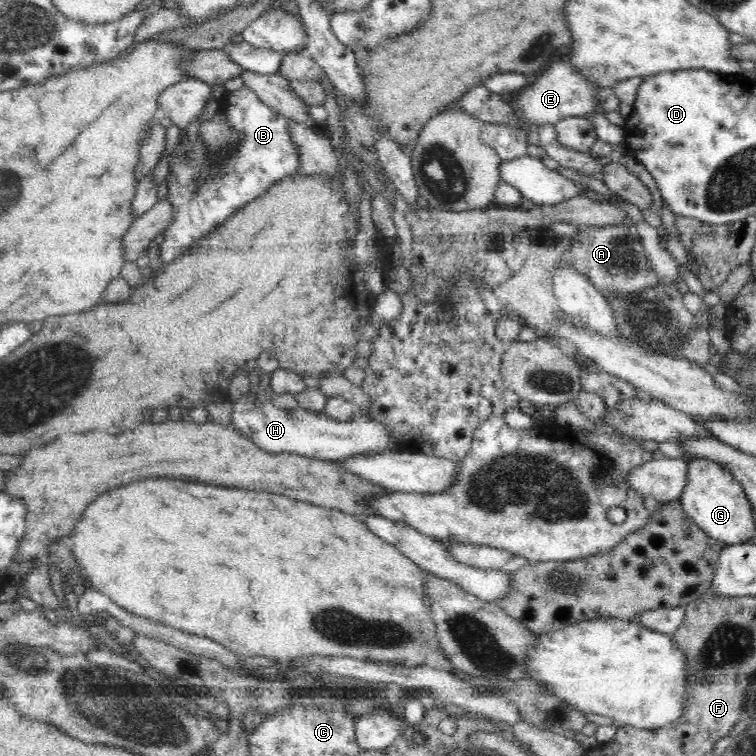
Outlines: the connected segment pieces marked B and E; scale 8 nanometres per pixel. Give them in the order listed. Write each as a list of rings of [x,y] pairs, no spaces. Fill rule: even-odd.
[[[246,86],[240,87],[239,89],[233,91],[227,91],[223,96],[221,96],[217,100],[218,109],[223,112],[223,114],[225,114],[225,120],[227,120],[227,123],[233,128],[233,130],[235,130],[235,132],[237,132],[239,143],[235,147],[230,147],[223,154],[224,158],[222,158],[220,166],[211,166],[211,164],[209,164],[211,162],[211,158],[208,157],[208,149],[206,149],[206,147],[204,147],[204,143],[202,143],[202,135],[198,134],[197,136],[194,136],[193,139],[190,139],[190,136],[186,135],[185,139],[181,140],[179,138],[177,140],[178,145],[176,148],[174,148],[173,154],[169,156],[170,160],[166,160],[166,168],[169,169],[169,172],[167,174],[167,188],[169,189],[167,199],[173,206],[175,213],[173,219],[171,220],[171,223],[169,224],[169,227],[166,227],[162,232],[164,234],[164,240],[159,248],[159,258],[161,258],[160,260],[162,260],[164,263],[170,263],[174,259],[177,259],[178,257],[181,257],[182,255],[185,255],[186,253],[190,252],[190,248],[194,244],[198,243],[202,237],[209,235],[212,231],[215,231],[218,227],[221,227],[222,223],[225,223],[226,220],[228,220],[233,214],[236,214],[236,212],[238,212],[242,207],[244,207],[245,204],[248,204],[250,201],[253,201],[259,196],[262,196],[272,185],[279,183],[280,180],[282,180],[283,178],[291,177],[296,173],[301,173],[299,170],[299,152],[297,151],[297,148],[293,145],[293,142],[291,141],[289,135],[288,123],[290,120],[288,118],[278,113],[278,111],[272,109],[270,105],[267,105],[265,102],[262,102],[262,100],[260,100],[260,97],[253,90],[250,90],[250,88]]]
[[[568,60],[553,62],[546,68],[536,81],[528,84],[524,90],[510,98],[510,107],[516,119],[526,119],[532,125],[552,123],[555,125],[564,117],[585,116],[586,113],[595,111],[596,97],[606,98],[606,91],[593,86],[585,76],[579,74],[574,65]]]

